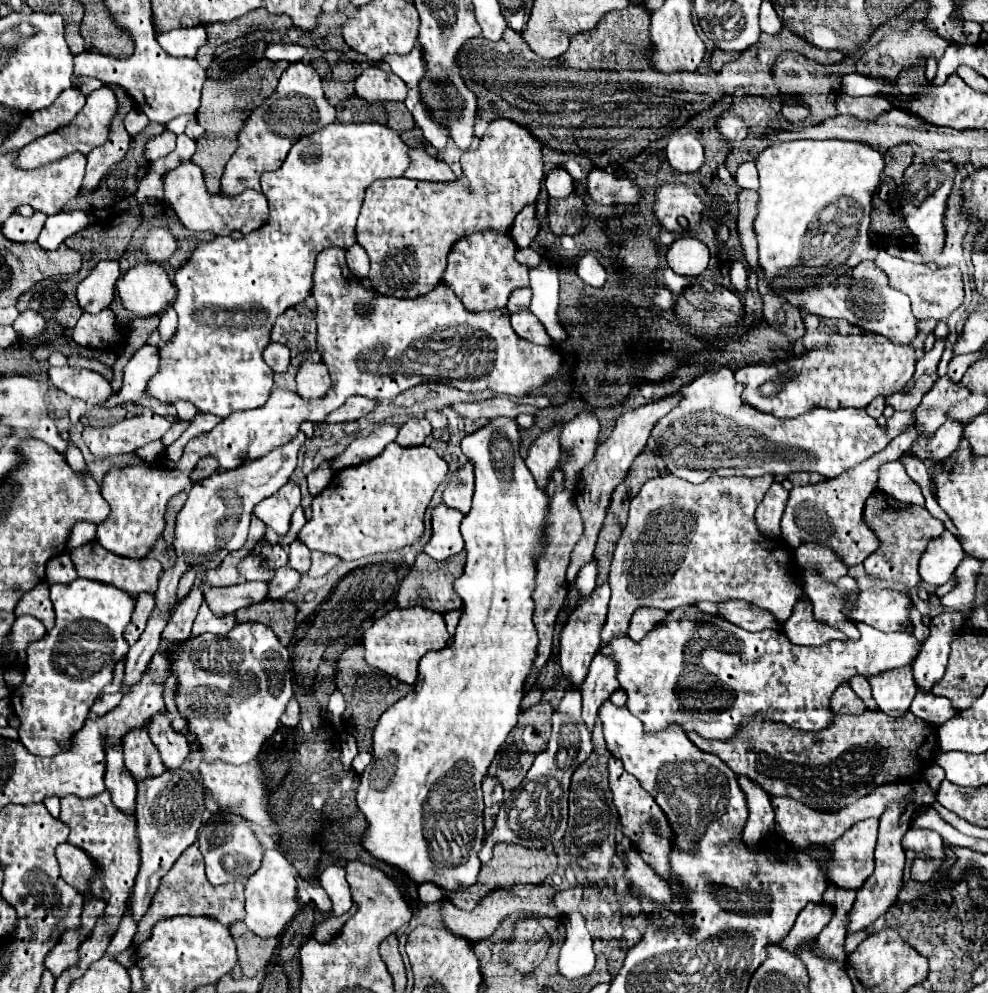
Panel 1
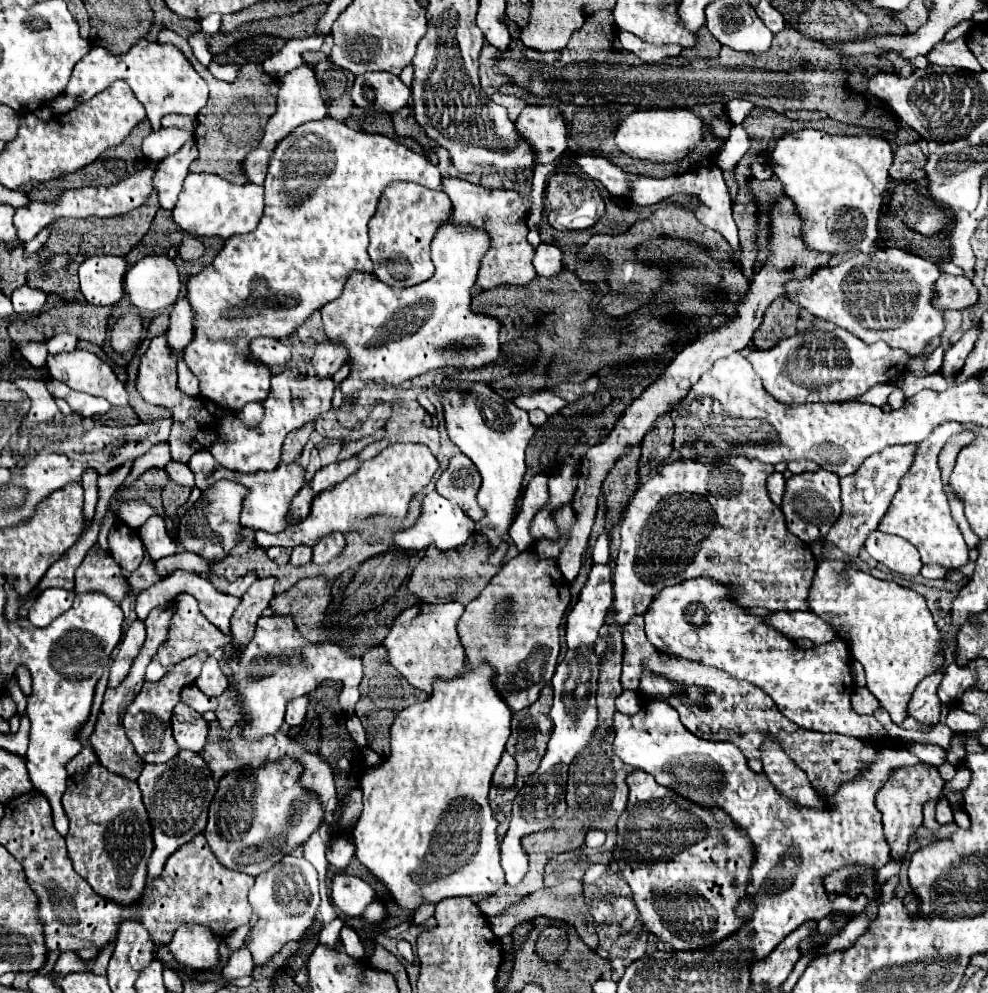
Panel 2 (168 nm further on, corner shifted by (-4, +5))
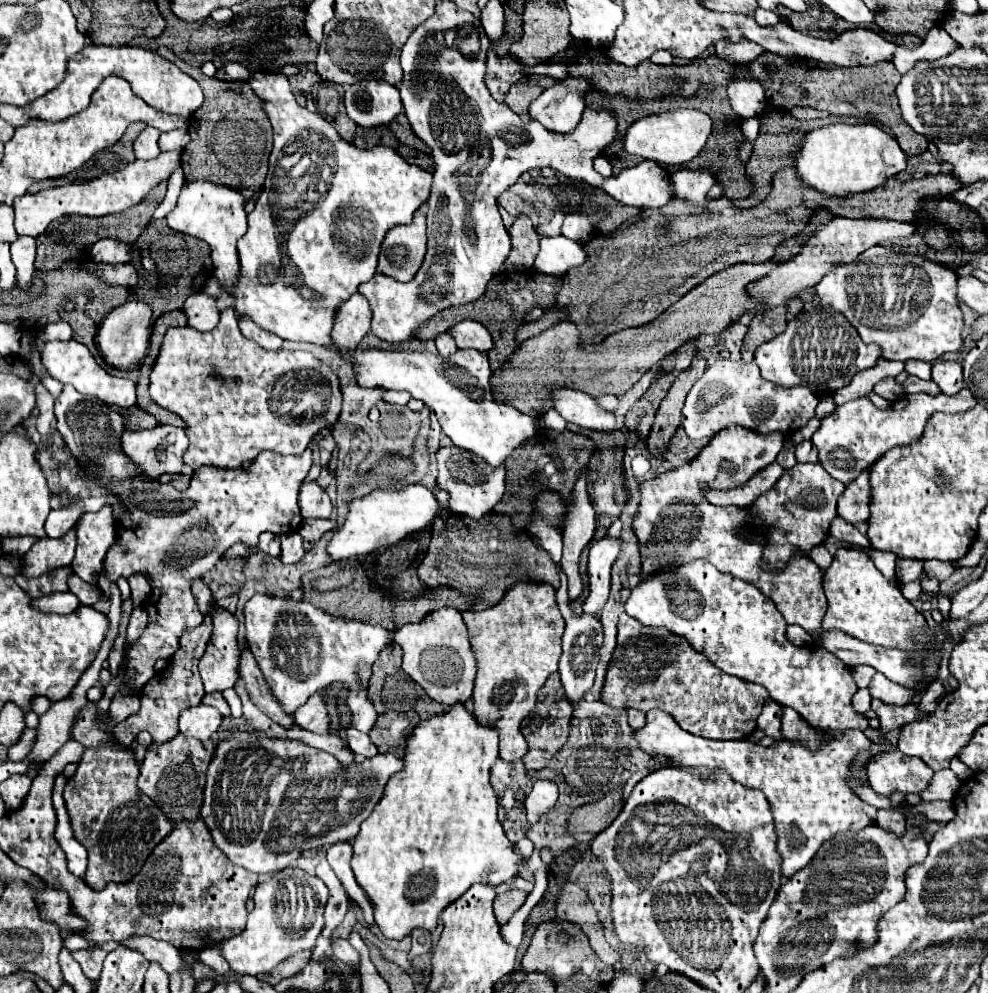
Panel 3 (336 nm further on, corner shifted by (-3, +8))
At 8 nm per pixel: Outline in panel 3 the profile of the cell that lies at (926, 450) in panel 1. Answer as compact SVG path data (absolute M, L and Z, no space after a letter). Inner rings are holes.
M869 471L861 473L845 493L839 497L837 515L849 523L859 523L869 519Z

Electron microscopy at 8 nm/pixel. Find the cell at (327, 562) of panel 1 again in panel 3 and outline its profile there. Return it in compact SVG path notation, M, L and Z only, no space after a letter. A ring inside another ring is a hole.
M333 519L303 521L303 525L299 525L299 535L303 537L303 547L309 551L327 531L331 531L335 527L337 527L337 523Z

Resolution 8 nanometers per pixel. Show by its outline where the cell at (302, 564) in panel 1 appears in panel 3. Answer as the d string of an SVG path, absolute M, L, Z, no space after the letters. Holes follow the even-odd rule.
M289 533L289 535L281 537L281 555L279 555L279 559L285 565L301 561L303 555L305 555L305 549L303 549L303 539L301 539L299 533Z

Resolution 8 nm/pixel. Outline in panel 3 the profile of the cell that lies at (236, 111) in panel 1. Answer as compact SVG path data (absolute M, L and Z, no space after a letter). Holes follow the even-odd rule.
M185 63L183 71L189 73L201 85L201 91L205 95L203 105L189 119L189 121L193 121L193 125L189 129L191 141L187 143L187 147L181 155L181 167L183 167L185 179L187 181L211 181L215 185L227 185L227 187L233 187L233 189L245 193L247 201L253 201L255 193L259 193L263 189L263 181L265 181L267 165L269 165L269 155L273 149L271 123L267 121L267 115L263 115L259 97L255 97L251 93L251 87L247 83L243 83L239 91L233 91L233 89L223 87L219 79L211 79L207 75L203 75L201 69L197 69L197 67L191 67Z

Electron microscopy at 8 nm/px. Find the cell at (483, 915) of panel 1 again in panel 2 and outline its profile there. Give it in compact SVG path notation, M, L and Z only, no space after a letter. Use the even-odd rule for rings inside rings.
M568 880L564 884L558 884L558 890L540 890L540 892L532 892L532 894L524 896L520 902L510 904L508 908L504 908L504 912L500 916L490 916L488 918L488 926L490 926L490 930L492 930L494 936L504 938L504 936L508 936L512 932L512 928L516 924L532 920L536 916L546 916L546 918L568 922L568 924L572 924L578 930L578 934L582 936L582 940L590 948L598 946L598 934L594 930L586 930L586 926L590 924L590 918L588 918L588 910L586 910L584 896L582 896L582 884L578 880Z

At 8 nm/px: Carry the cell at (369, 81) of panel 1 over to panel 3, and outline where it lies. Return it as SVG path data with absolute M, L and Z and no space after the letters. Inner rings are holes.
M363 81L345 89L349 119L365 129L389 125L403 109L399 91L385 81Z

